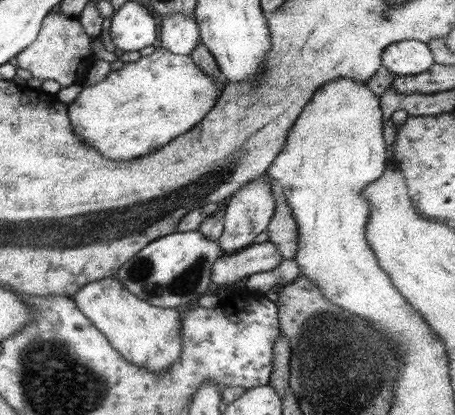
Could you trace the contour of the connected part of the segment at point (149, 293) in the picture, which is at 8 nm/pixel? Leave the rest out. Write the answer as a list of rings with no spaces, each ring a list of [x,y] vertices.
[[[196,231],[172,232],[158,239],[152,240],[134,257],[128,259],[120,268],[117,279],[138,299],[164,309],[177,309],[190,301],[196,301],[208,293],[213,265],[224,253],[217,240],[208,239],[203,233]]]

